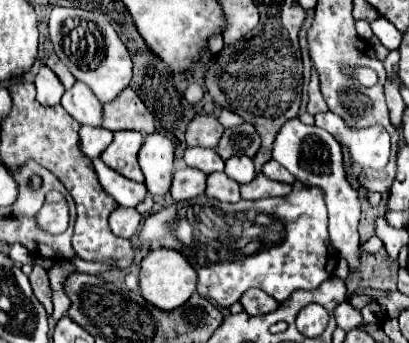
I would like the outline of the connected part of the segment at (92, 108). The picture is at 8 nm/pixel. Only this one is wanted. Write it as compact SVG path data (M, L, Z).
M75 82L73 88L69 88L63 98L61 106L79 122L87 126L101 126L101 116L103 116L103 106L99 98L93 94L89 86L83 82Z

